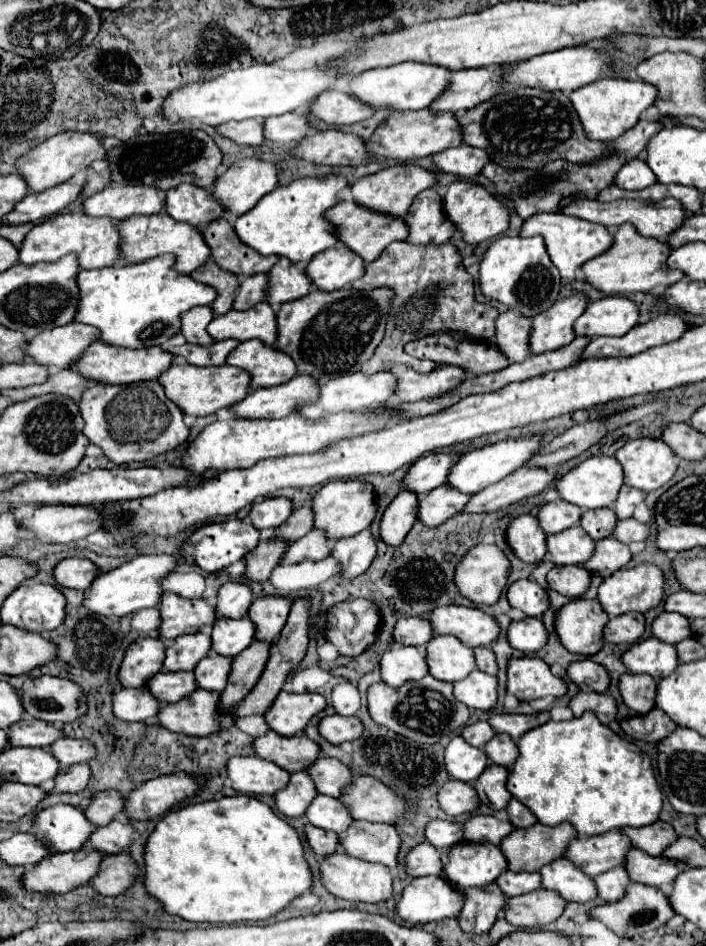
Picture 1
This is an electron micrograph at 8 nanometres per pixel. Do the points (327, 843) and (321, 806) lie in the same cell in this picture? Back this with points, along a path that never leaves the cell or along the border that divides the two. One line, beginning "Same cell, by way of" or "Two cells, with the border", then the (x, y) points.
Two cells, with the border (306, 821), (320, 829), (333, 831), (339, 836)

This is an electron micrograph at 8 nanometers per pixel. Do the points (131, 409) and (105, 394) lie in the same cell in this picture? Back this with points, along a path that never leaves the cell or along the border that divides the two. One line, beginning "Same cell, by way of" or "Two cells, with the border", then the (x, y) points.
Same cell, by way of (118, 389)

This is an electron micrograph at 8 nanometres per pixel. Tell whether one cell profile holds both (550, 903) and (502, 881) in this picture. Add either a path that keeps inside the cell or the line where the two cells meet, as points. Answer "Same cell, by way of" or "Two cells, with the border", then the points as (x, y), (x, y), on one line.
Two cells, with the border (506, 899), (517, 897), (518, 895), (525, 895), (526, 893), (531, 893), (532, 891), (541, 888)

